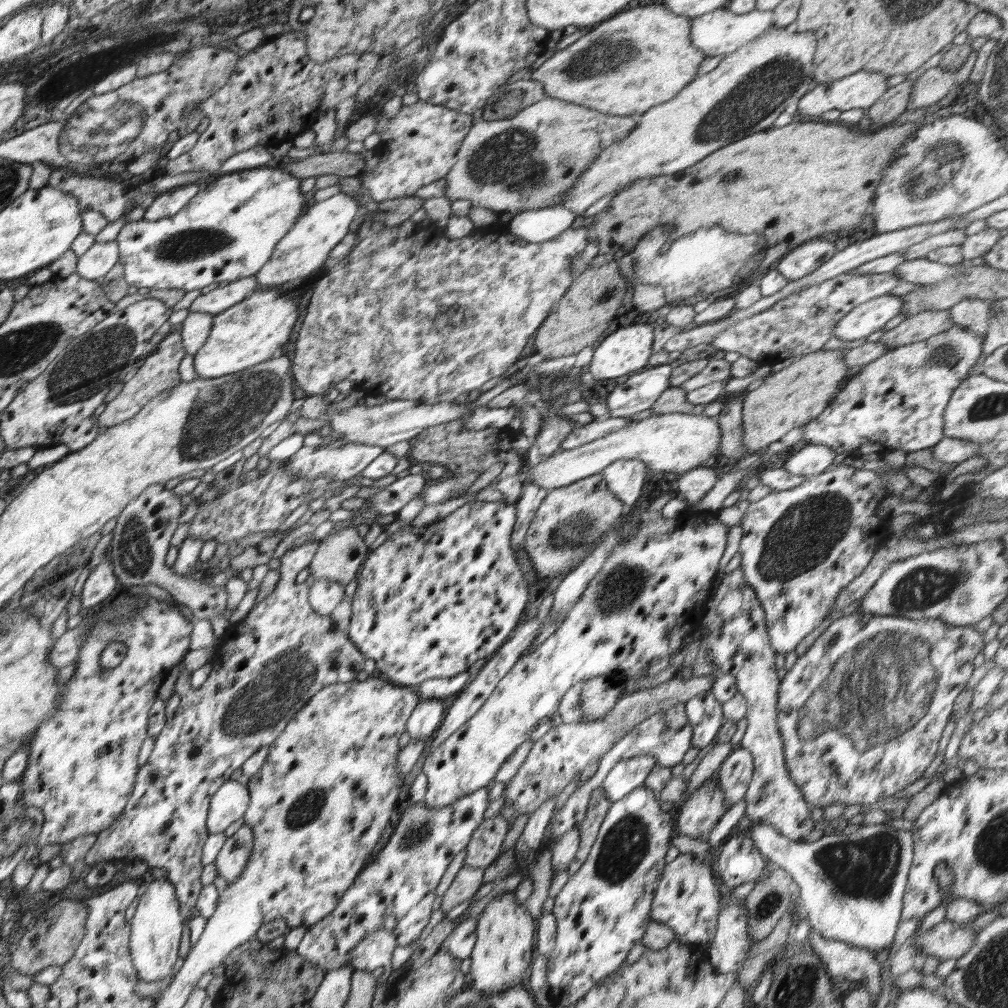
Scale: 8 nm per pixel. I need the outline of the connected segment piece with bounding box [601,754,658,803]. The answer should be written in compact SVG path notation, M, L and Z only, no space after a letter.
M639 755L629 760L619 761L609 771L601 788L610 802L625 798L632 790L643 787L650 772L658 765L653 755Z

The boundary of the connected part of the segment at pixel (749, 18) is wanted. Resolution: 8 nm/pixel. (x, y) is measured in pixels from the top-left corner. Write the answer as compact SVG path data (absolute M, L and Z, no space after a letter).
M720 8L691 19L690 42L694 48L703 50L708 56L719 54L732 54L737 48L747 42L760 37L769 26L776 25L778 21L774 18L773 10L758 10L746 14L734 14L728 9Z

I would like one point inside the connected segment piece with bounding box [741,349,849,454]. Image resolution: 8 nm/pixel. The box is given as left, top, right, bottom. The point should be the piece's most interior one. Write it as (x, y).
(790, 398)

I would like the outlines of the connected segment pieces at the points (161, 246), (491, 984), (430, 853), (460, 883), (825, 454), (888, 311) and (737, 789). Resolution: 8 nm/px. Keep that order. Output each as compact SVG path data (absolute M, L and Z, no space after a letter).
M267 165L262 167L254 167L253 169L246 169L234 173L228 173L219 177L216 181L210 183L205 190L192 198L188 205L184 206L180 212L168 218L161 218L160 220L149 221L144 218L137 221L130 221L126 223L116 236L115 242L118 244L120 258L117 264L122 264L124 267L124 281L128 285L135 286L138 289L163 290L163 289L180 289L184 291L202 290L211 284L219 284L219 287L227 286L230 282L247 278L248 276L255 276L262 266L270 260L271 254L276 250L278 243L282 241L288 234L289 228L294 226L298 217L306 210L307 206L311 204L309 200L310 195L304 195L300 192L300 183L302 178L296 178L294 175L286 172L275 165Z
M507 891L491 900L484 908L482 916L480 916L476 925L477 939L469 956L472 961L469 975L471 982L467 987L479 990L479 992L486 994L486 996L494 996L494 994L502 994L501 992L504 992L511 986L521 983L524 977L522 974L530 968L531 960L534 958L536 929L535 918L526 911L524 905L515 899L514 892Z
M488 787L476 790L457 802L437 809L428 808L424 805L424 801L405 805L400 822L394 828L382 851L368 866L362 868L362 872L358 873L352 886L341 896L336 908L320 922L307 929L295 951L312 966L331 971L346 966L347 960L350 959L348 954L367 934L379 931L392 932L395 934L398 946L408 946L417 939L432 916L435 890L443 874L446 873L452 859L467 846L471 834L483 821L482 816L490 803L489 791Z
M463 867L450 883L448 890L443 894L441 904L443 914L448 914L454 906L471 899L485 882L484 873L484 868Z
M803 444L804 448L786 460L784 468L794 475L810 477L826 470L837 455L829 446L822 444Z
M882 295L856 306L834 327L834 338L858 340L880 330L885 323L900 314L903 296Z
M743 747L734 748L718 770L718 782L725 798L725 809L745 797L754 772L753 755Z

